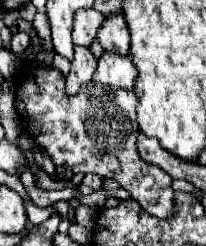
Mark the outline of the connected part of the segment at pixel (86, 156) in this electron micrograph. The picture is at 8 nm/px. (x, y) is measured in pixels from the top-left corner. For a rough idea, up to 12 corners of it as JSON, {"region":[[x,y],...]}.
{"region":[[26,63],[16,111],[56,167],[110,177],[174,217],[172,177],[138,155],[134,91],[64,93]]}

